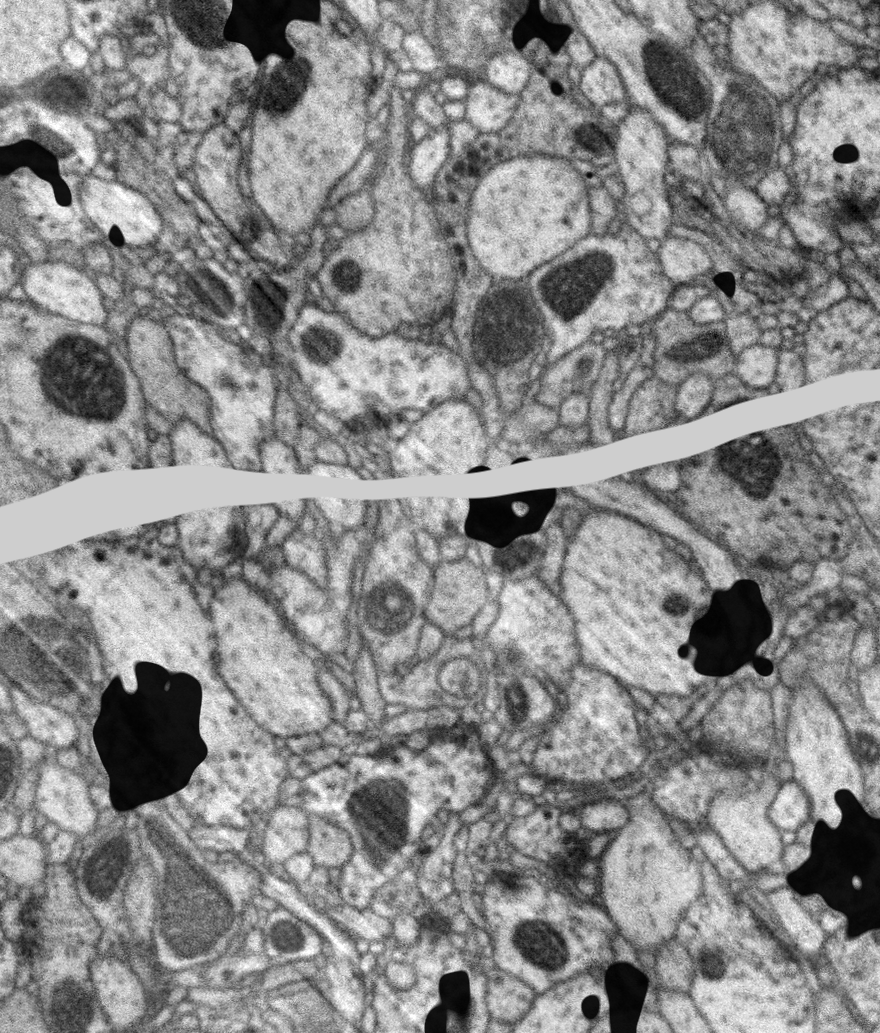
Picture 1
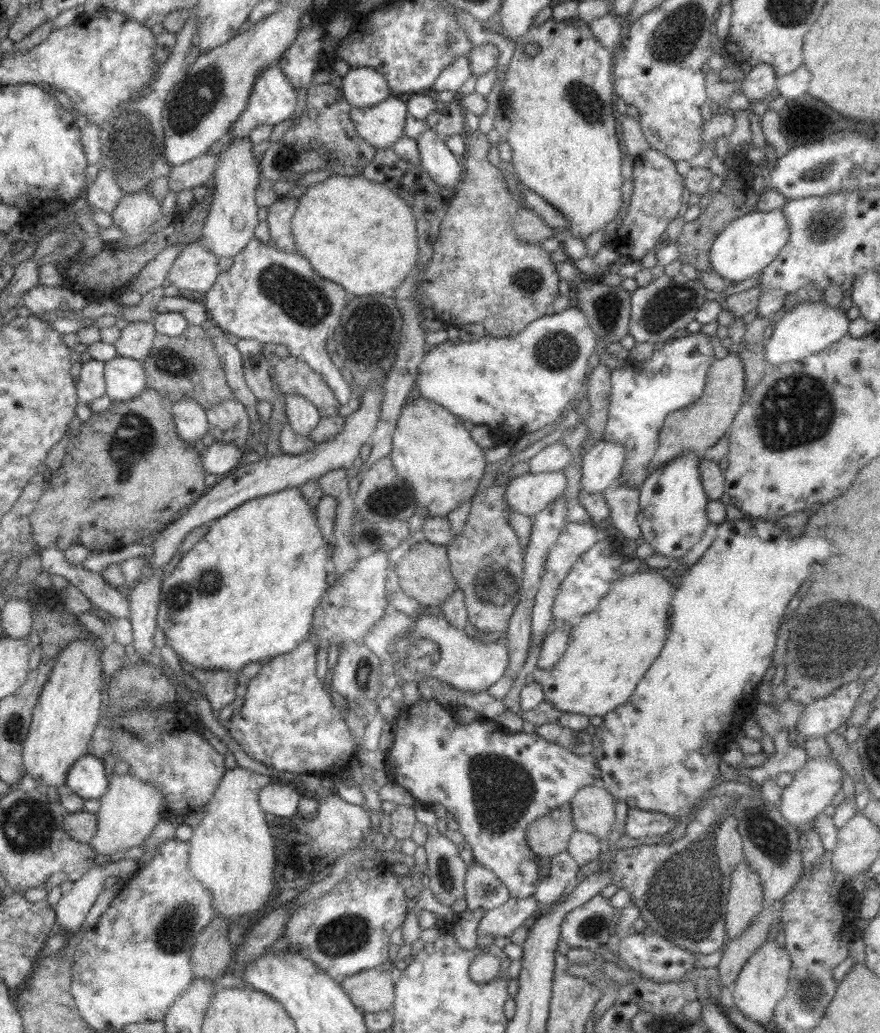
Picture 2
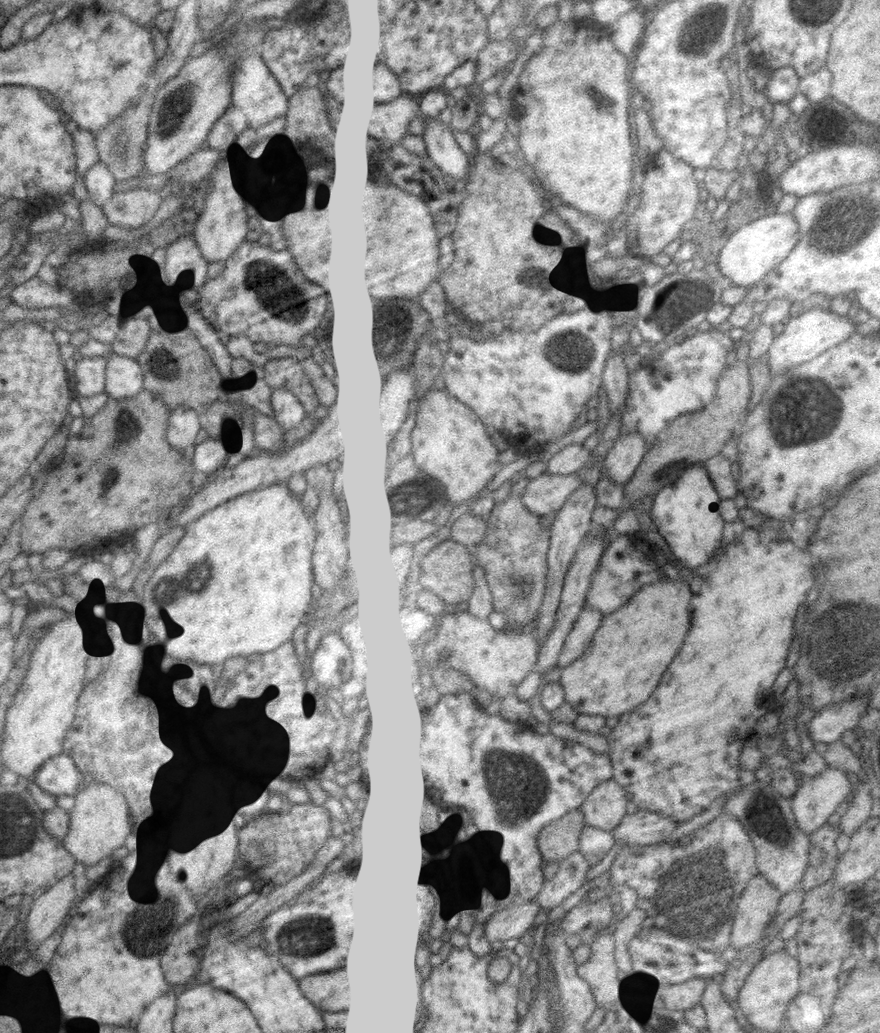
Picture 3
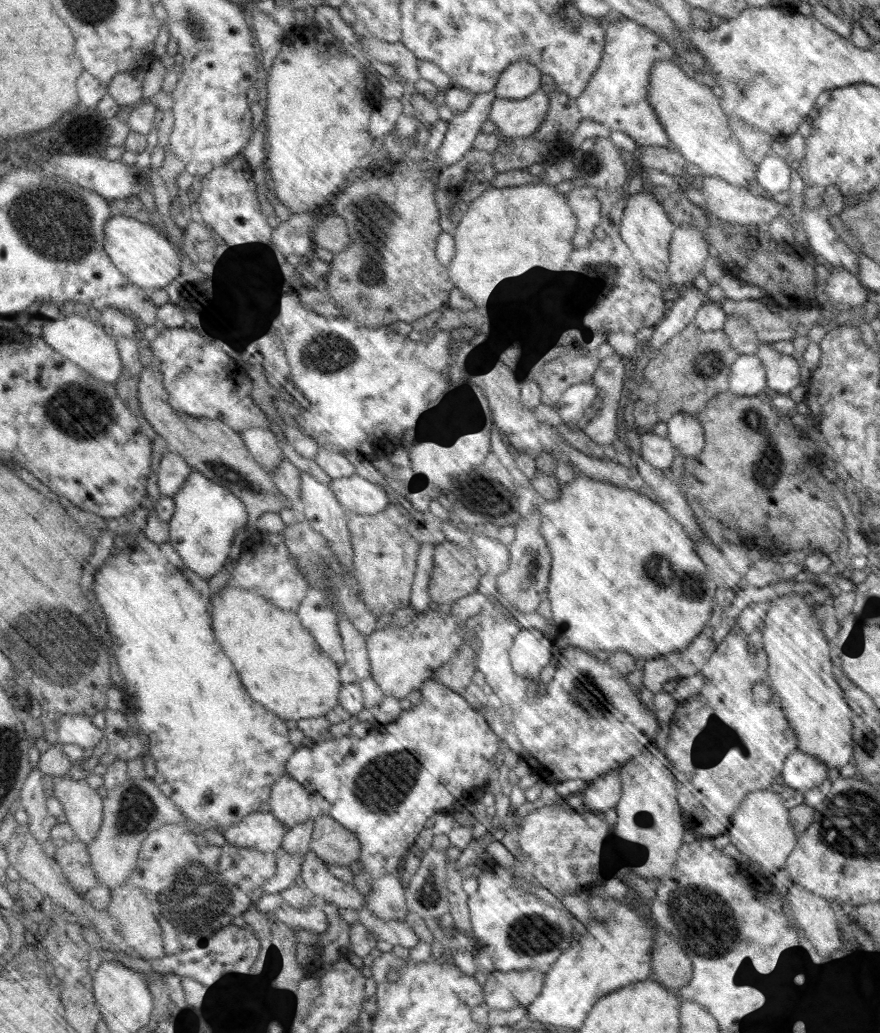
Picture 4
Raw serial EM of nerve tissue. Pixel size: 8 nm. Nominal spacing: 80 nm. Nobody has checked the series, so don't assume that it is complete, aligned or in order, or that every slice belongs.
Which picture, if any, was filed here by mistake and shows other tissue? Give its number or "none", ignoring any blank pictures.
none

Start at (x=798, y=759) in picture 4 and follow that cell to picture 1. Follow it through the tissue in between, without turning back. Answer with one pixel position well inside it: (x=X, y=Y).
(x=789, y=810)

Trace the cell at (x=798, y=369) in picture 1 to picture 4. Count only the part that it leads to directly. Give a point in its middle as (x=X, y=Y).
(x=782, y=371)

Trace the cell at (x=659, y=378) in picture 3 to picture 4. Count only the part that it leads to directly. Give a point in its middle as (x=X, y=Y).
(x=200, y=380)

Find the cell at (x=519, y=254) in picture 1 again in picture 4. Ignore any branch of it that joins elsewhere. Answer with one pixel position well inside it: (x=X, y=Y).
(x=512, y=242)

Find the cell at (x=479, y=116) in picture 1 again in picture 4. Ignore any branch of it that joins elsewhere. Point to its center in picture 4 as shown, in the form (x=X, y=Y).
(x=512, y=118)

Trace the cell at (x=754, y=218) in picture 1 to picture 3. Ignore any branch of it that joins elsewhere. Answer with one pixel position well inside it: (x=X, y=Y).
(x=130, y=209)

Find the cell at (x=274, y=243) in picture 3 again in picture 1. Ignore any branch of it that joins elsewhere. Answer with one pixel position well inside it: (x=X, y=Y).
(x=603, y=208)

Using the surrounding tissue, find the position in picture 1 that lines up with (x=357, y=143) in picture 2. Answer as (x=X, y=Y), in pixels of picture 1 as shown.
(x=519, y=124)

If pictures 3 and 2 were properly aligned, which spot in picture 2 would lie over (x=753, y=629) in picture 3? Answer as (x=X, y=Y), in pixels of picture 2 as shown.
(x=734, y=630)

